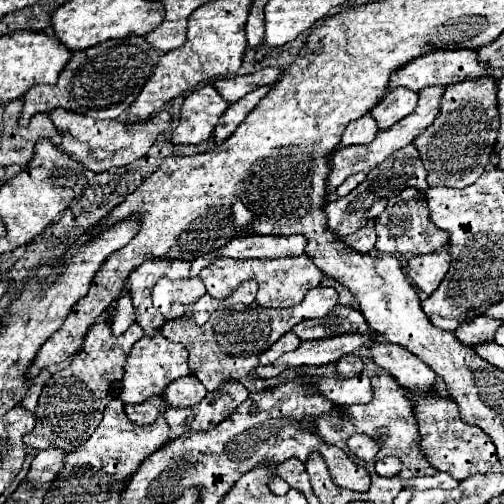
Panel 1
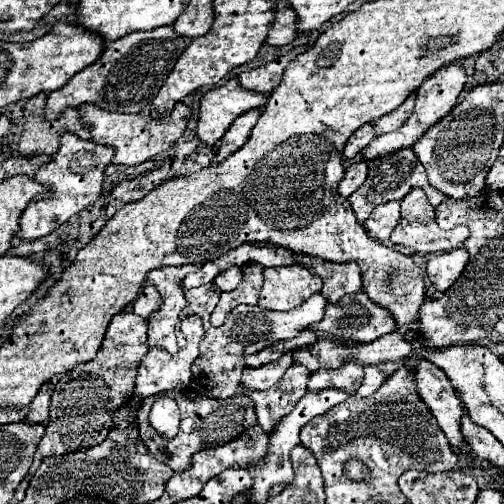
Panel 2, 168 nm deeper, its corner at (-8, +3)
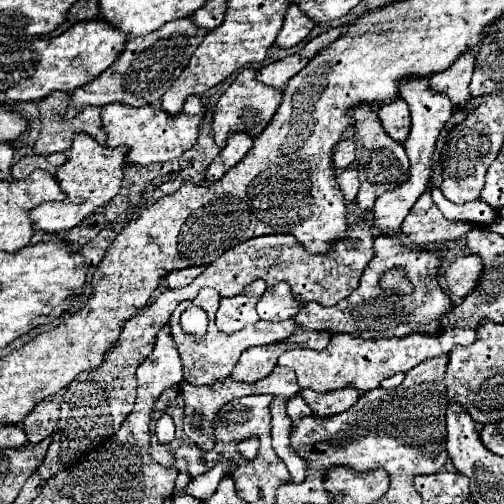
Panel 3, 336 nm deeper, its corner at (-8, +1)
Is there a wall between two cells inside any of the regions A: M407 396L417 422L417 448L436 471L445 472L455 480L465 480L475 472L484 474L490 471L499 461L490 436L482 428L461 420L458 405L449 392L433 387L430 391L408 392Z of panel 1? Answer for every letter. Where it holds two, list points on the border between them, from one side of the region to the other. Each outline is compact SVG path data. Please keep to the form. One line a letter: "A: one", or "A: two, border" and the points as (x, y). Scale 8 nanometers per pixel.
A: one

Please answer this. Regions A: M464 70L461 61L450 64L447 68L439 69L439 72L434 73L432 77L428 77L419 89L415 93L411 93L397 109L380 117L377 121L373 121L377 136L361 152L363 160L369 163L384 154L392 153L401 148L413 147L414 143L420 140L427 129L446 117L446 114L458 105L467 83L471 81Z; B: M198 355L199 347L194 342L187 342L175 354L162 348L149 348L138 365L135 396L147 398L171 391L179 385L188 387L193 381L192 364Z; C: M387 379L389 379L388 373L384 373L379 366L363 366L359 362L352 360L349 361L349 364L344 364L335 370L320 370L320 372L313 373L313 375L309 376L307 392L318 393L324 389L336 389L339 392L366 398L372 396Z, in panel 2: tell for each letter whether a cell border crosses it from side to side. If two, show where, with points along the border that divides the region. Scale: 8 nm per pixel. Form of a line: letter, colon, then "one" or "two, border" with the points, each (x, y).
A: two, border (415, 93), (412, 112), (403, 124), (396, 130), (377, 136)
B: one
C: two, border (365, 366), (362, 382), (352, 394)

